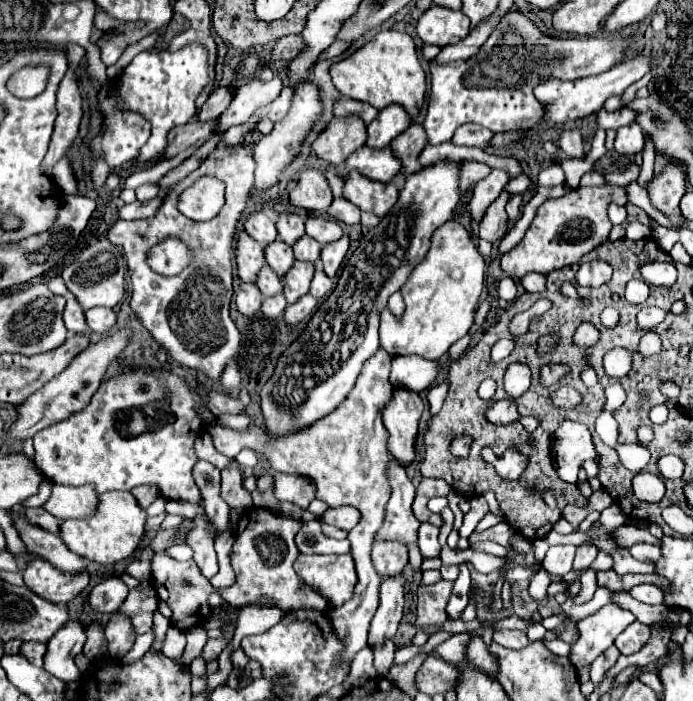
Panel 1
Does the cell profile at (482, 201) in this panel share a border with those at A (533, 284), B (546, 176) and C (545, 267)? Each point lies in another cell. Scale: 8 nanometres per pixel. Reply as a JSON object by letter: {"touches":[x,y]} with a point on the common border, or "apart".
{"A":"apart","B":"apart","C":"apart"}

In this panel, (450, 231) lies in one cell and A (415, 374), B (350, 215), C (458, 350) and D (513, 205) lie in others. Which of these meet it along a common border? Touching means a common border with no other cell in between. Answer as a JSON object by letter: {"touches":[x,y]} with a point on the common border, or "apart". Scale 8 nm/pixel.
{"A":{"touches":[417,355]},"B":"apart","C":{"touches":[454,343]},"D":"apart"}

